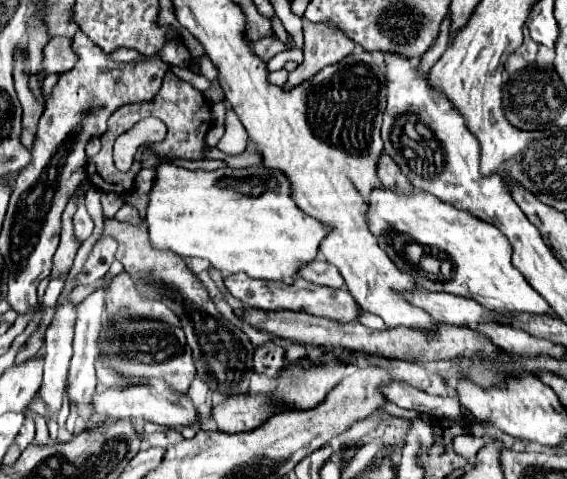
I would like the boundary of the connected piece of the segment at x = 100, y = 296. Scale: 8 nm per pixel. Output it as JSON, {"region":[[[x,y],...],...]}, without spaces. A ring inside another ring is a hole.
{"region":[[[94,289],[82,303],[76,305],[76,325],[74,325],[74,355],[70,361],[70,375],[68,375],[68,399],[78,405],[78,415],[80,415],[80,429],[86,429],[90,417],[92,417],[92,395],[98,385],[96,373],[94,373],[94,361],[98,357],[100,349],[100,337],[102,337],[102,311],[104,311],[104,289]]]}

